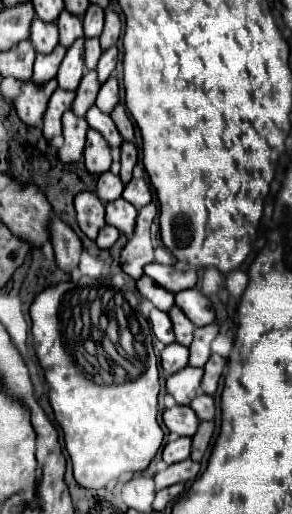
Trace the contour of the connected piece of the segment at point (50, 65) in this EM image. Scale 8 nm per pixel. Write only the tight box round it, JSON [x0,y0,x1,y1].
[32,44,66,84]

